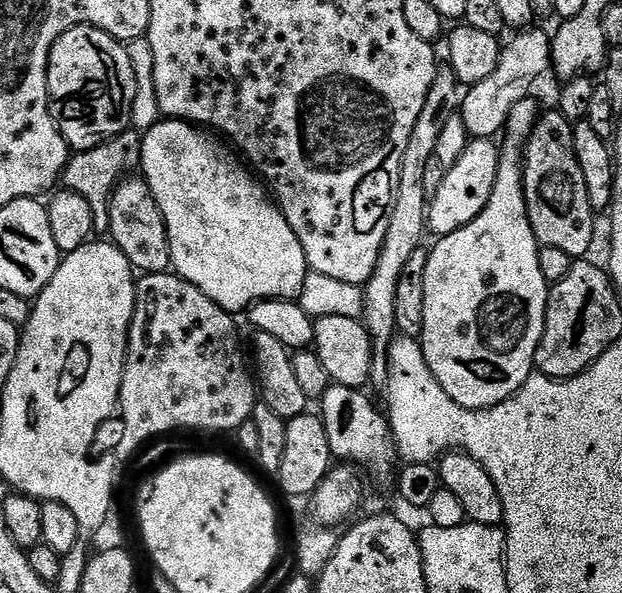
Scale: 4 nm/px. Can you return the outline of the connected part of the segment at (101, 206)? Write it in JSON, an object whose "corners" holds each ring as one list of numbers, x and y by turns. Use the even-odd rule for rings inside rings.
{"corners":[[134,130,122,132,101,146,90,148,84,152,75,152,68,159,63,171,62,187,68,192,81,194,81,198,85,198,85,202,89,202,89,206,93,210,96,229,106,229,107,206,111,202,111,196,115,192,115,188,140,167,142,158,142,135]]}

